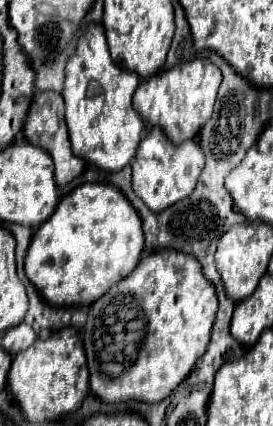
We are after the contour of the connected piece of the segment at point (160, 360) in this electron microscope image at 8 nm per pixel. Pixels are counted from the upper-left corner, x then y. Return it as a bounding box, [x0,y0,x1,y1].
[82,249,216,403]

